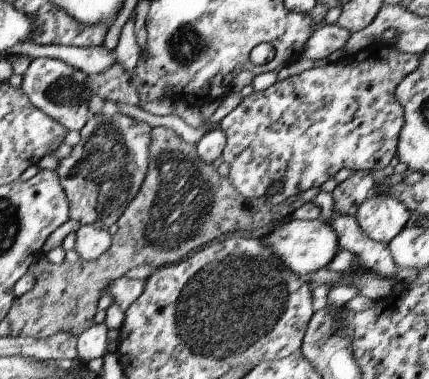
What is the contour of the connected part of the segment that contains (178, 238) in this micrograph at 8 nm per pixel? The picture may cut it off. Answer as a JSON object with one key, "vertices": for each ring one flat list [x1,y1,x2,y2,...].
{"vertices":[[153,128,151,130,151,142,149,142,149,166,147,166,147,174,143,178,143,184,139,188,139,192,135,194,135,198,127,204,127,208,123,210,123,214,117,220,117,232,111,236,111,246,93,262,83,262,79,258,79,262,69,264,63,262,59,266,51,264,47,258,39,256,39,260,35,260,27,274,31,274,35,278,33,290,15,298,5,320,9,322,9,332,11,338,35,338,35,340,45,340,45,338,53,338,57,332,61,334,71,334,73,338,77,338,79,334,83,334,87,328,91,328,95,324,95,308,97,308,97,300,103,288,107,288,115,278,125,276,127,270,141,266,141,264,151,264,153,270,163,268,163,266,171,266,177,262,187,260,193,252,197,252,197,246,205,246,211,240,215,240,221,234,227,232,243,232,243,230,255,230,273,222,279,222,283,218,289,218,289,206,283,202,279,206,271,206,265,198,253,200,253,198,245,198,243,194,239,194,233,184,229,182,229,178,219,176,209,164,205,164,199,156,197,156,197,146,195,144,187,144,185,140,181,140,173,130,169,128]]}

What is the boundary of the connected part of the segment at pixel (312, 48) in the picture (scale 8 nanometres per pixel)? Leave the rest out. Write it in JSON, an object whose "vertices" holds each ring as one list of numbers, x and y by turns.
{"vertices":[[337,24,319,26,319,28,309,36,309,40,305,42,303,56,309,58,309,60,327,58,331,52,341,50,349,36,351,36,351,32,345,30,345,28,341,28,341,26,337,26]]}

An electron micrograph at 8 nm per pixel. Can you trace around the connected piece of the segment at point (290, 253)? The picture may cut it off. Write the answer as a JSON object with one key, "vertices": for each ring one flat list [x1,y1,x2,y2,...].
{"vertices":[[321,218,317,220,285,220,279,226,275,226,265,238,259,238,265,246,271,248,271,252,297,276,307,276,313,274,321,268,327,268,327,262,331,262,331,258,335,258,337,254,337,232,327,226,325,222,321,222]]}

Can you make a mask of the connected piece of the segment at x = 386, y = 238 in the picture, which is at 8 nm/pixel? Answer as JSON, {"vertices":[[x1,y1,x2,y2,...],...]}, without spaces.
{"vertices":[[371,196,357,208,361,232,377,244,389,244,409,220,409,210,397,198]]}

